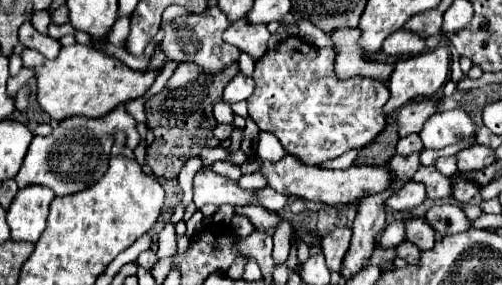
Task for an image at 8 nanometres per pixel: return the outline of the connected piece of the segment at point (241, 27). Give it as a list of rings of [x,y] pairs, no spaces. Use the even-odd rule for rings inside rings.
[[[239,19],[223,33],[223,41],[235,45],[239,51],[245,51],[249,57],[257,61],[267,53],[269,35],[271,33],[265,25],[251,25],[245,23],[245,19]]]

